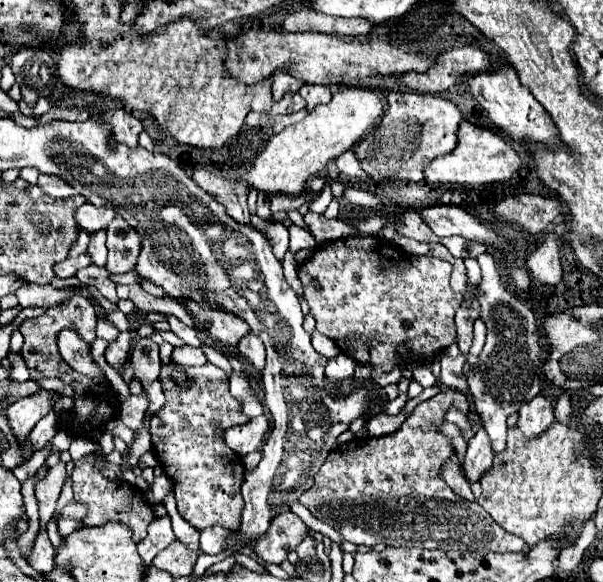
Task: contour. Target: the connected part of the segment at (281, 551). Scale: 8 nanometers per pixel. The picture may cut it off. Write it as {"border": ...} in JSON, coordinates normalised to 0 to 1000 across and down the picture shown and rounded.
{"border":[[[483,878],[466,881],[449,892],[443,916],[426,930],[423,950],[439,967],[469,967],[476,950],[486,947],[506,923],[512,919],[512,905]]]}

